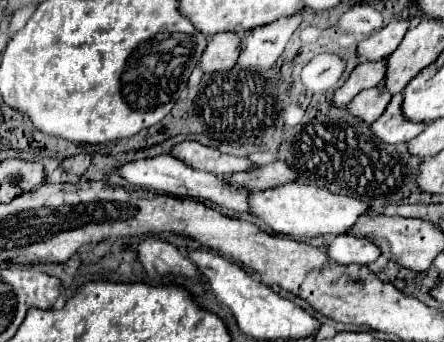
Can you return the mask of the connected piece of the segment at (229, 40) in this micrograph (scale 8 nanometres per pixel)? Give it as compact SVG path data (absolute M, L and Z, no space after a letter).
M220 32L208 40L208 48L202 54L204 72L230 70L240 56L240 36L236 32Z

